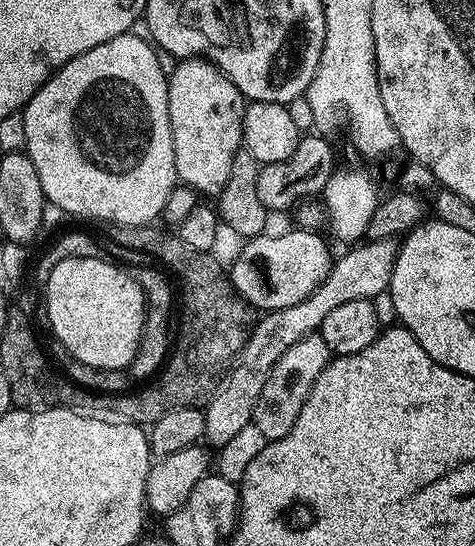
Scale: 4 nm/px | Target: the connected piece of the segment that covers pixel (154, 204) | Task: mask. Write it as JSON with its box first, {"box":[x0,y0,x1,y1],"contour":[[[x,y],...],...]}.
{"box":[22,33,177,227],"contour":[[[134,33],[118,35],[81,53],[76,59],[64,63],[40,87],[39,92],[27,102],[26,107],[22,110],[25,137],[27,138],[25,153],[37,169],[37,177],[41,177],[43,195],[52,208],[60,207],[61,210],[68,211],[71,215],[80,215],[83,219],[108,219],[108,224],[125,227],[151,225],[164,214],[164,207],[167,200],[173,195],[173,188],[177,183],[177,172],[173,133],[169,121],[169,93],[167,92],[169,75],[165,67],[163,71],[162,65],[159,64],[158,54],[160,55],[160,52],[148,40],[137,37]]]}

